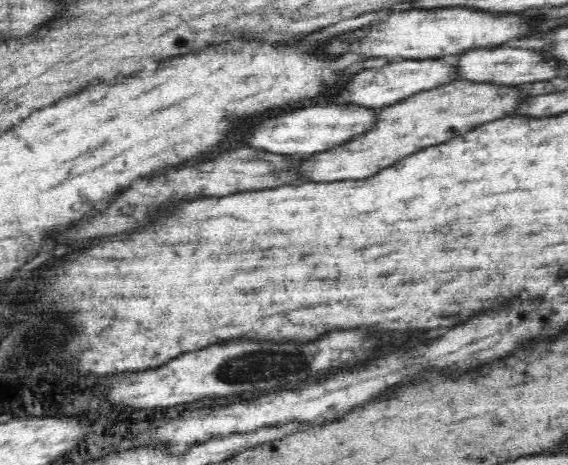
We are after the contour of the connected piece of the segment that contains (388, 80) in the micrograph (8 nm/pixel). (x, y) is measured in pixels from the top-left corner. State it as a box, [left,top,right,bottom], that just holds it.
[339,59,457,107]

